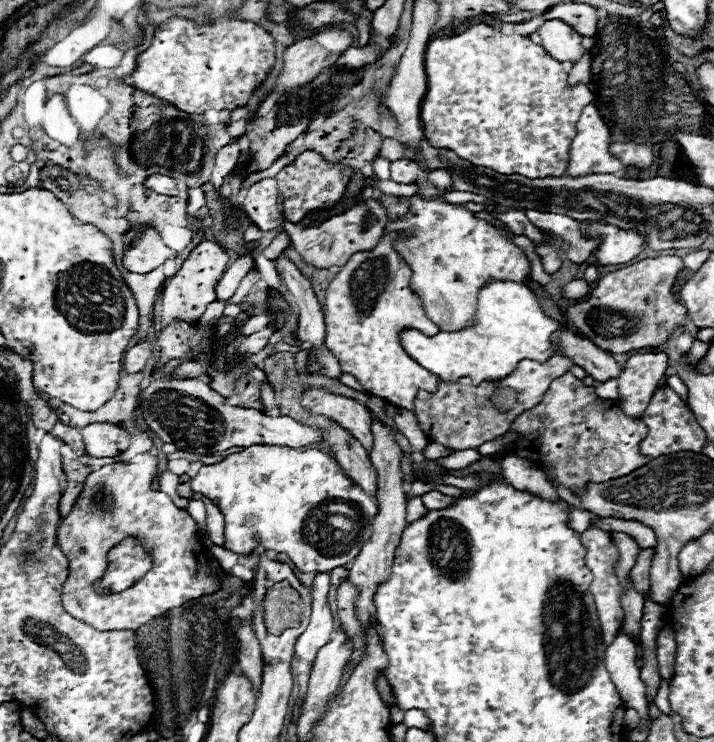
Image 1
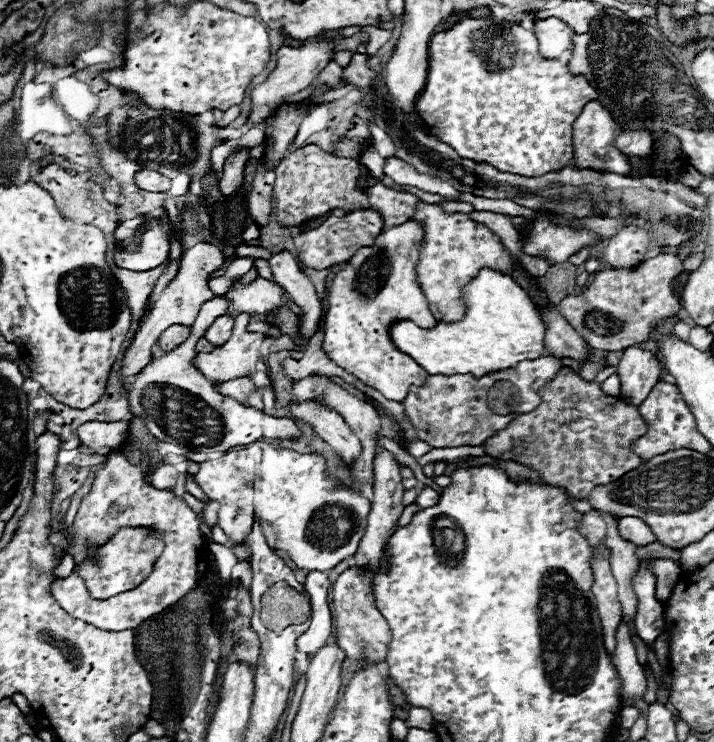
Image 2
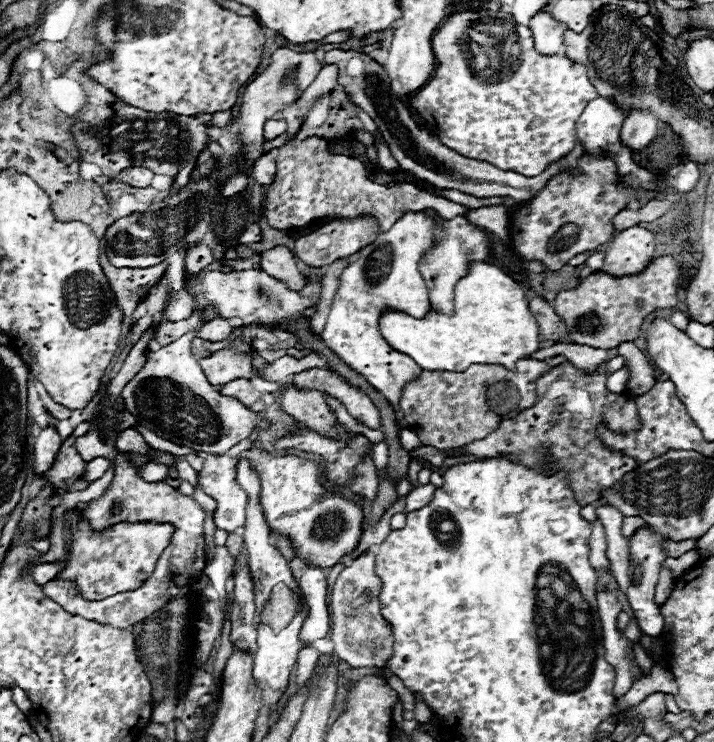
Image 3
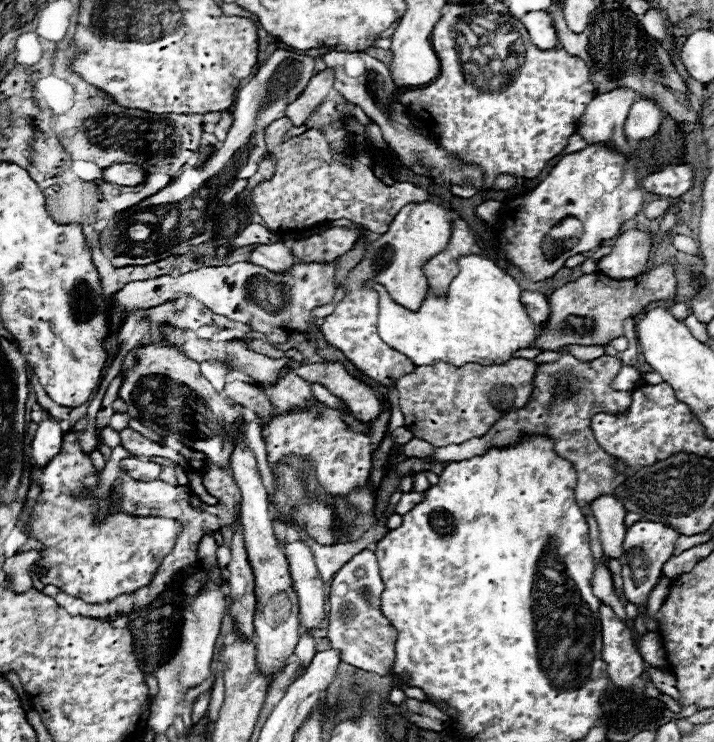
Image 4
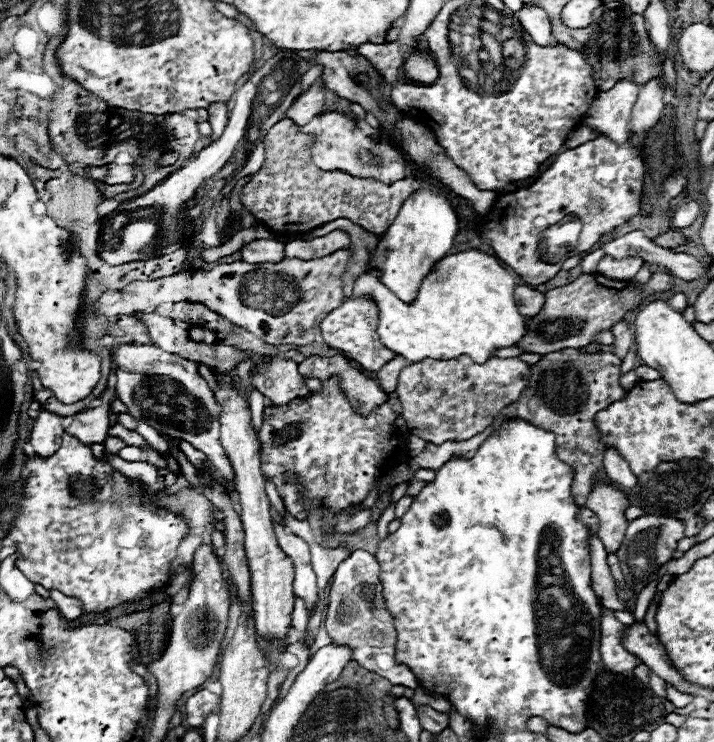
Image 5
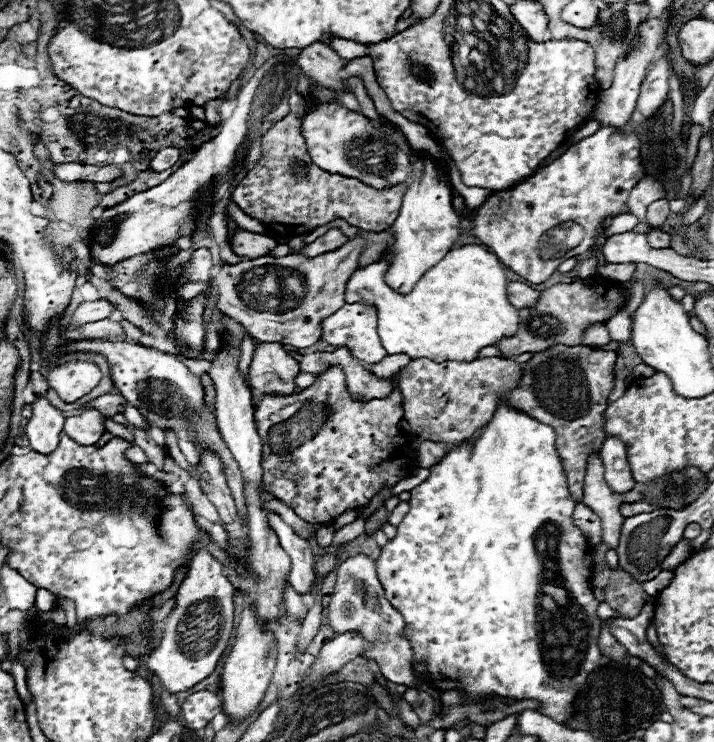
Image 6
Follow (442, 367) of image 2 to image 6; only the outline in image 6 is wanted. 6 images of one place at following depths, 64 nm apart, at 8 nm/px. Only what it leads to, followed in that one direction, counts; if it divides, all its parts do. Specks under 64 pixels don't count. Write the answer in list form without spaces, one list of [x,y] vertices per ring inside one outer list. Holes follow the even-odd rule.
[[[466,244],[460,248],[450,248],[446,256],[430,268],[412,288],[410,294],[398,294],[392,290],[384,276],[390,268],[392,254],[380,258],[378,262],[372,262],[364,268],[358,268],[352,272],[348,284],[346,284],[346,300],[350,302],[362,302],[368,306],[374,306],[378,312],[376,332],[382,340],[382,346],[388,354],[408,354],[410,358],[430,358],[434,362],[444,360],[474,360],[476,352],[484,346],[494,344],[502,336],[512,336],[518,330],[518,310],[508,302],[506,296],[506,276],[500,260],[496,254],[486,252],[478,244]]]

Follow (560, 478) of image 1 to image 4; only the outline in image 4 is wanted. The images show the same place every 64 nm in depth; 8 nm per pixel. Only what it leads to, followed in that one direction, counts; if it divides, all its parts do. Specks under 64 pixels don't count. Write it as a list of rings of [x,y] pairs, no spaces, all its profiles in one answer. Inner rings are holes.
[[[560,352],[556,362],[544,362],[538,366],[534,376],[534,390],[530,394],[530,402],[524,408],[516,408],[506,412],[484,436],[466,440],[462,444],[450,444],[444,448],[434,448],[432,458],[424,458],[432,464],[468,460],[472,456],[484,454],[490,446],[508,446],[514,444],[522,432],[530,434],[546,434],[554,440],[554,450],[560,458],[574,464],[578,472],[578,484],[574,488],[576,502],[580,508],[588,506],[596,496],[608,494],[620,482],[620,476],[610,468],[612,456],[600,448],[590,428],[592,416],[598,412],[620,412],[626,410],[632,402],[630,392],[620,392],[612,388],[612,380],[620,372],[622,362],[616,356],[600,356],[590,362],[582,362],[568,352]]]

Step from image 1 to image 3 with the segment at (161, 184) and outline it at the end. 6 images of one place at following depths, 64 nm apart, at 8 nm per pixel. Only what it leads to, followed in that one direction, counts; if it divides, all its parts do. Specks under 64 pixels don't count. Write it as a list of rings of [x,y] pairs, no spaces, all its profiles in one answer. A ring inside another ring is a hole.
[[[134,166],[134,168],[126,168],[122,170],[120,174],[116,174],[114,178],[124,182],[124,184],[130,184],[130,186],[136,186],[136,188],[144,188],[150,184],[152,180],[152,172],[148,168],[142,168],[142,166]]]

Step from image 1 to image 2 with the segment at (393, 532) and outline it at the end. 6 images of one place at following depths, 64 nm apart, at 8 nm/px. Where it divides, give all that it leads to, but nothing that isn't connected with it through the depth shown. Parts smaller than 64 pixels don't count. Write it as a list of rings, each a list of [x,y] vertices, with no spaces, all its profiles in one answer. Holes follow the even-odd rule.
[[[378,446],[378,454],[376,454],[376,460],[374,460],[374,476],[376,476],[376,482],[374,482],[374,498],[372,498],[372,508],[370,508],[370,514],[368,514],[368,526],[366,526],[366,534],[360,542],[360,548],[358,548],[358,554],[354,556],[356,564],[358,566],[364,566],[364,564],[370,564],[372,566],[372,572],[376,574],[378,566],[380,566],[380,556],[382,556],[382,546],[386,544],[386,540],[390,538],[392,534],[392,528],[396,528],[396,520],[400,518],[404,506],[402,506],[402,494],[404,494],[404,488],[400,484],[400,468],[396,464],[396,458],[392,452],[384,450]]]

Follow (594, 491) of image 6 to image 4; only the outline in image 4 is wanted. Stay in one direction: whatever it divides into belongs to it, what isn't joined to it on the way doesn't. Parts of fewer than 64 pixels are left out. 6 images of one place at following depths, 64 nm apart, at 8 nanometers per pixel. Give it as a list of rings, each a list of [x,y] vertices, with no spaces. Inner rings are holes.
[[[602,494],[594,502],[590,502],[588,508],[592,510],[592,514],[598,520],[604,554],[608,558],[620,558],[622,542],[624,542],[624,534],[626,534],[626,526],[624,526],[626,510],[622,506],[622,500],[614,494]]]

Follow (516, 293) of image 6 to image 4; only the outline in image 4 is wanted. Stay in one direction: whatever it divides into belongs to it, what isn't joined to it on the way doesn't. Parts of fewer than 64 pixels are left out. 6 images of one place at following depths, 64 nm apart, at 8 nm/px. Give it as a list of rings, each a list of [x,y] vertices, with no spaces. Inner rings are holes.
[[[522,290],[522,298],[520,298],[526,314],[536,322],[542,324],[548,318],[550,306],[548,306],[548,298],[540,292],[530,292],[530,290]]]

